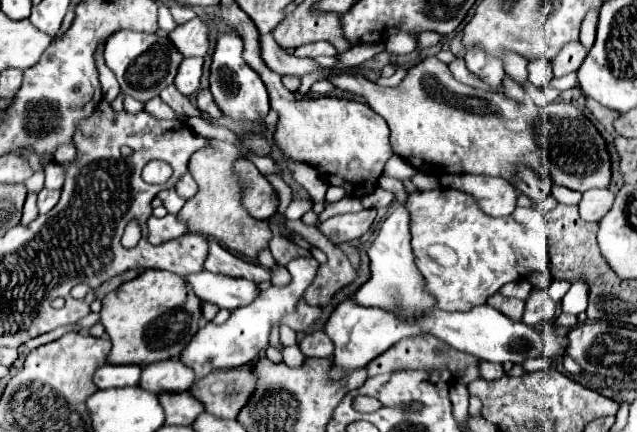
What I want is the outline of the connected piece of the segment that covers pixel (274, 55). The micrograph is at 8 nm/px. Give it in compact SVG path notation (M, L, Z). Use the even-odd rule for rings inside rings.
M271 33L259 35L259 47L261 47L261 59L265 61L265 65L279 73L279 75L297 75L303 77L305 73L311 73L315 69L321 69L319 65L315 65L313 59L299 59L287 51L283 51Z

